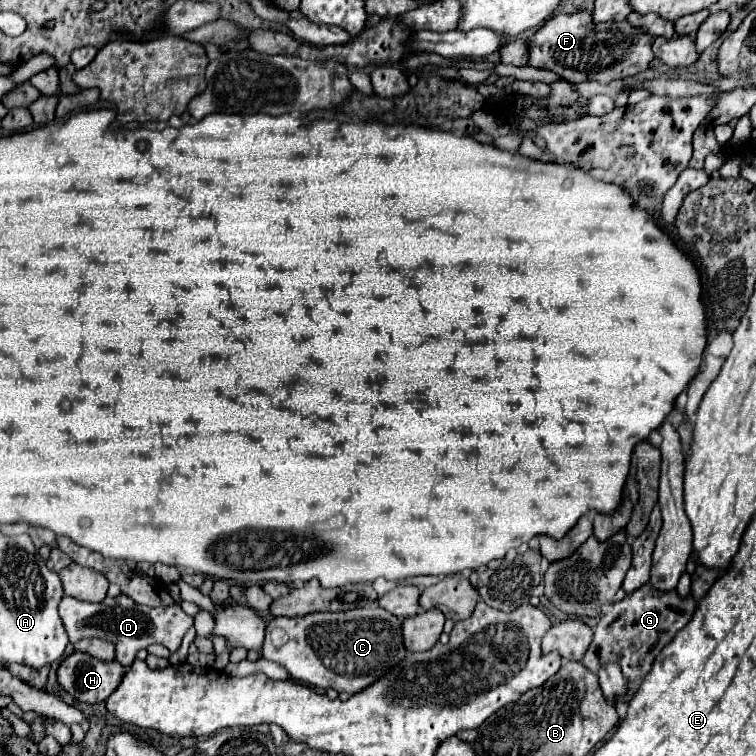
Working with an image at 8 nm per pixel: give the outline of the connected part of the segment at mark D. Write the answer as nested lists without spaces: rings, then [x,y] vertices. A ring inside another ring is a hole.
[[[120,594],[118,598],[106,598],[104,602],[98,604],[64,596],[60,602],[60,618],[64,622],[64,628],[72,644],[82,638],[108,640],[116,646],[116,658],[126,668],[134,662],[136,652],[150,644],[162,644],[174,654],[180,648],[186,630],[194,624],[194,618],[184,614],[184,610],[178,604],[150,608],[150,606],[136,604],[132,598],[124,594]]]

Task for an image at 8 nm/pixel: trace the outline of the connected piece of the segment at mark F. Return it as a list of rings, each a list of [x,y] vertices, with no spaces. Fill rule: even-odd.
[[[578,10],[574,14],[556,14],[530,40],[530,66],[552,70],[574,84],[590,80],[608,84],[644,72],[654,58],[652,42],[652,34],[646,34],[644,30],[638,30],[628,22],[596,24],[592,22],[592,12],[586,10]]]

